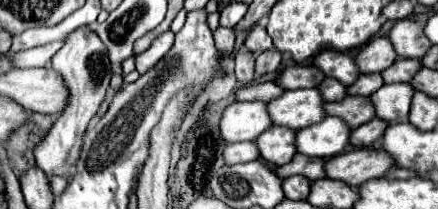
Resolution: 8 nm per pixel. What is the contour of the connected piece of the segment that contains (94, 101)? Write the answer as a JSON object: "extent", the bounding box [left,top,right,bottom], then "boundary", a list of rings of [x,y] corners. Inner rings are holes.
{"extent":[33,27,111,177],"boundary":[[[85,27],[75,29],[69,35],[67,43],[53,55],[53,69],[61,75],[61,79],[69,91],[69,99],[67,99],[67,107],[55,119],[49,133],[33,149],[37,167],[43,169],[49,177],[51,175],[71,175],[71,165],[77,161],[77,155],[81,151],[83,133],[85,133],[89,121],[97,115],[97,109],[105,99],[105,89],[109,87],[109,79],[111,79],[111,65],[107,59],[105,45],[93,31],[87,31]]]}

